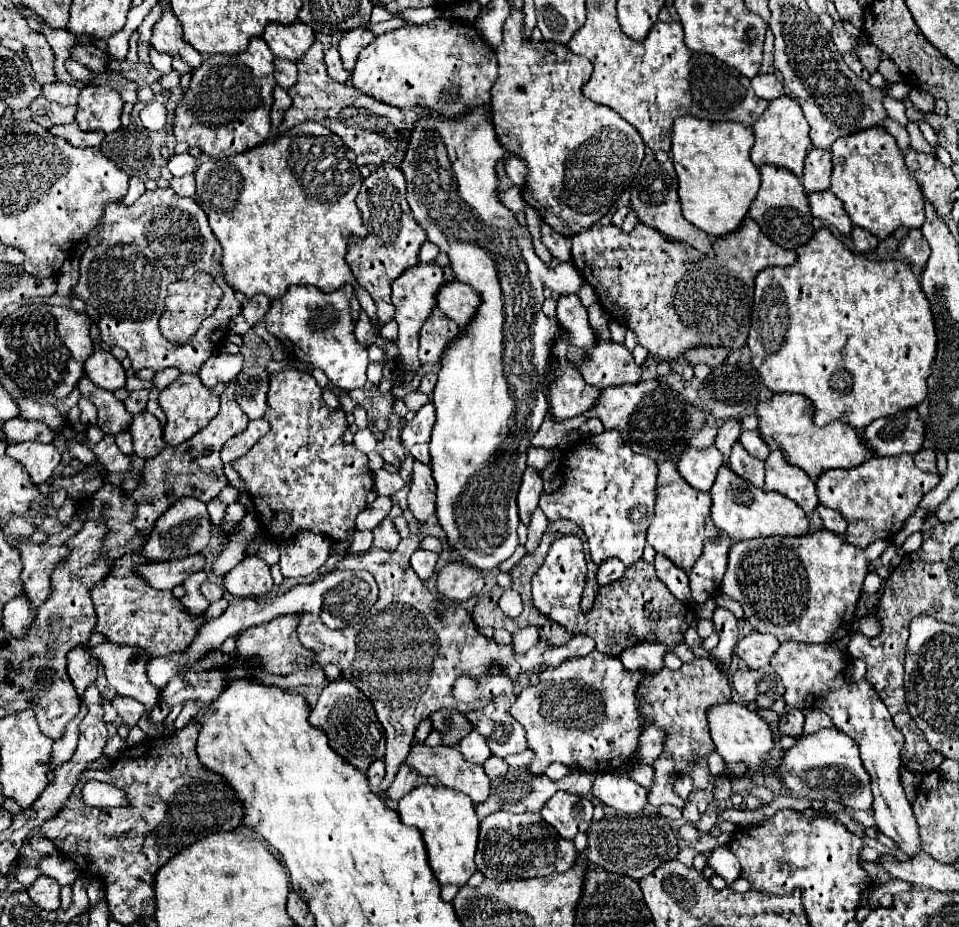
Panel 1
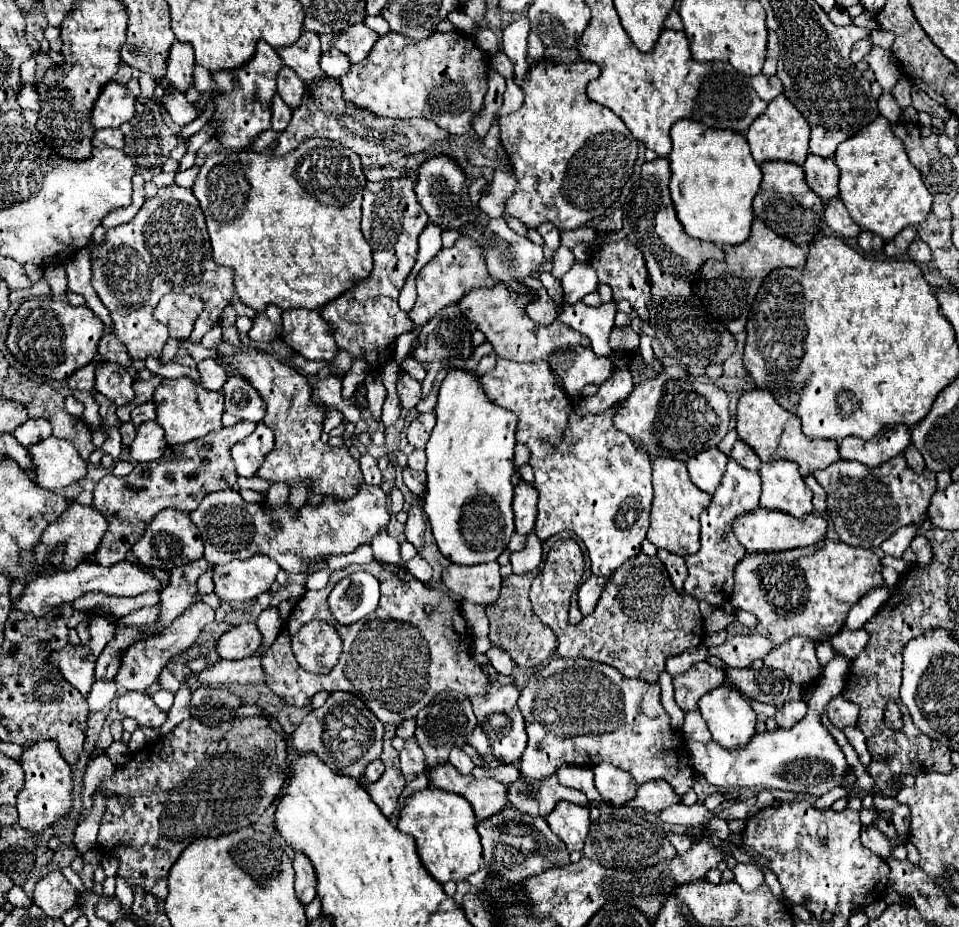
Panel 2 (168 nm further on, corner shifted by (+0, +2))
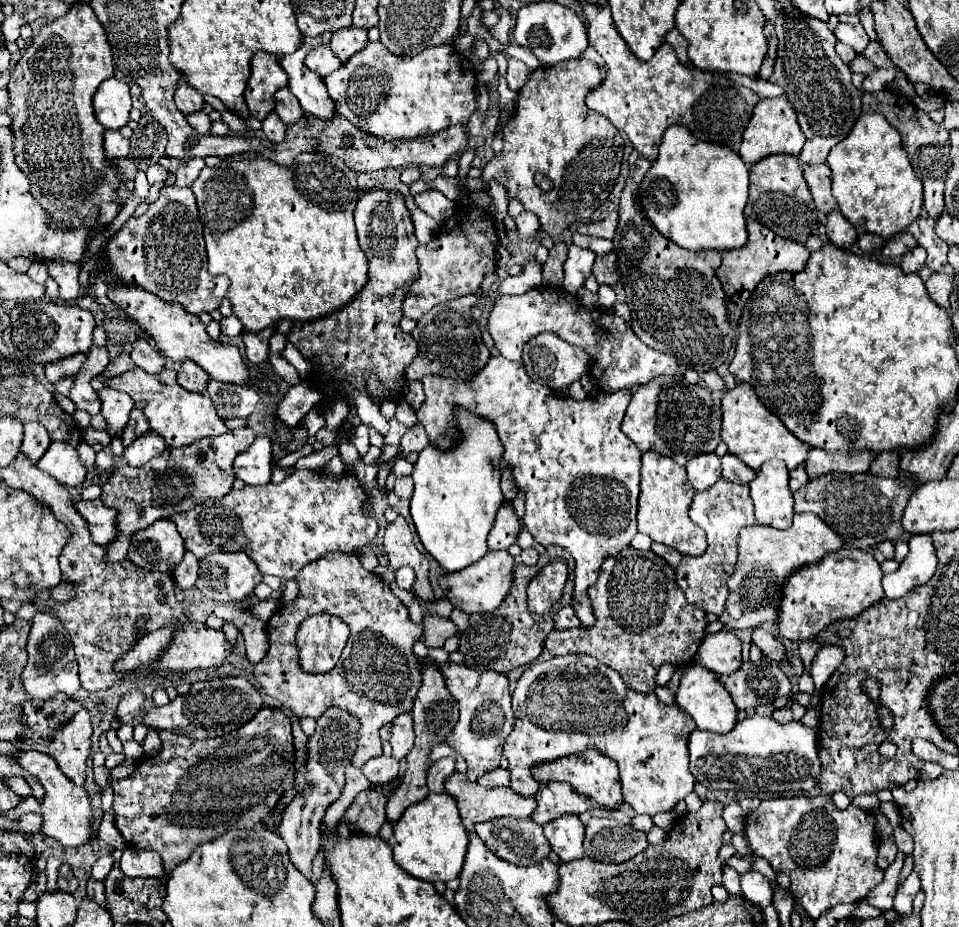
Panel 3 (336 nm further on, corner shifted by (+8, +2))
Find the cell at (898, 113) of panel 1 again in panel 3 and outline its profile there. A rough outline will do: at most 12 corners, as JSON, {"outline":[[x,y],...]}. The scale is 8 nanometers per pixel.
{"outline":[[862,24],[834,28],[840,42],[858,54],[870,44]]}

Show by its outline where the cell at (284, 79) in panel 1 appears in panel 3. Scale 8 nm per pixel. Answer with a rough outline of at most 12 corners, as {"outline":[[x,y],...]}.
{"outline":[[288,86],[276,92],[274,110],[288,126],[298,122],[302,108]]}

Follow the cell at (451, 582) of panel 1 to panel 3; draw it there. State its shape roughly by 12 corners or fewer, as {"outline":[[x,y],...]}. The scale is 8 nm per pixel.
{"outline":[[488,552],[438,584],[456,608],[492,612],[510,590],[514,558]]}

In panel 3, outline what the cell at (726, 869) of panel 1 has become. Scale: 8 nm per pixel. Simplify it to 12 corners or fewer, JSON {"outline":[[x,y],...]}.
{"outline":[[758,872],[742,874],[744,898],[766,908],[772,904],[770,882]]}

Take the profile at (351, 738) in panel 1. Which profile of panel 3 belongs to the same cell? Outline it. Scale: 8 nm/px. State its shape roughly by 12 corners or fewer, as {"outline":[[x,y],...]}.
{"outline":[[328,708],[306,742],[306,786],[280,822],[312,876],[320,820],[338,800],[358,720]]}

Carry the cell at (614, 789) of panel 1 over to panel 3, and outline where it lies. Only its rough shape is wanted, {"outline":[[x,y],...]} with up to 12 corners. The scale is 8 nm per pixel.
{"outline":[[584,750],[534,768],[538,782],[572,784],[594,802],[622,804],[618,766]]}

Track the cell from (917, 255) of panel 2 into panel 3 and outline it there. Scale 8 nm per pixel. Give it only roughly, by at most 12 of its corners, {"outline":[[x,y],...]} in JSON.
{"outline":[[922,246],[902,256],[904,272],[918,272],[924,266],[926,250]]}

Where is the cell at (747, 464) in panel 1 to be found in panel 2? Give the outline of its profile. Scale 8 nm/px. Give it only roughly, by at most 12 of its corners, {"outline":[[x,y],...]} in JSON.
{"outline":[[730,460],[686,558],[684,590],[714,608],[730,602],[746,550],[732,532],[756,510],[758,472]]}

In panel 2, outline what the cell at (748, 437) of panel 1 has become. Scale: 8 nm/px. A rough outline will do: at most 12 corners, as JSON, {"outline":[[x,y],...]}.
{"outline":[[740,440],[732,448],[732,460],[758,472],[762,462]]}

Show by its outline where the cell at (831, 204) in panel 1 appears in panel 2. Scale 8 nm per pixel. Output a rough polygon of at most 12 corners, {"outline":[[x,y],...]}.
{"outline":[[840,198],[826,202],[826,224],[842,238],[862,228],[850,218]]}

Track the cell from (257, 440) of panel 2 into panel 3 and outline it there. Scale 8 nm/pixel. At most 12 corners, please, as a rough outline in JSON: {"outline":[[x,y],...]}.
{"outline":[[258,436],[234,460],[236,478],[262,486],[272,476],[272,446]]}

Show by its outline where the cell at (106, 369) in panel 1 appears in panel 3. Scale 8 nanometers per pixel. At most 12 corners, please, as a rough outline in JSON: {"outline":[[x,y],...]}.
{"outline":[[100,388],[108,434],[116,436],[134,408],[126,392]]}

